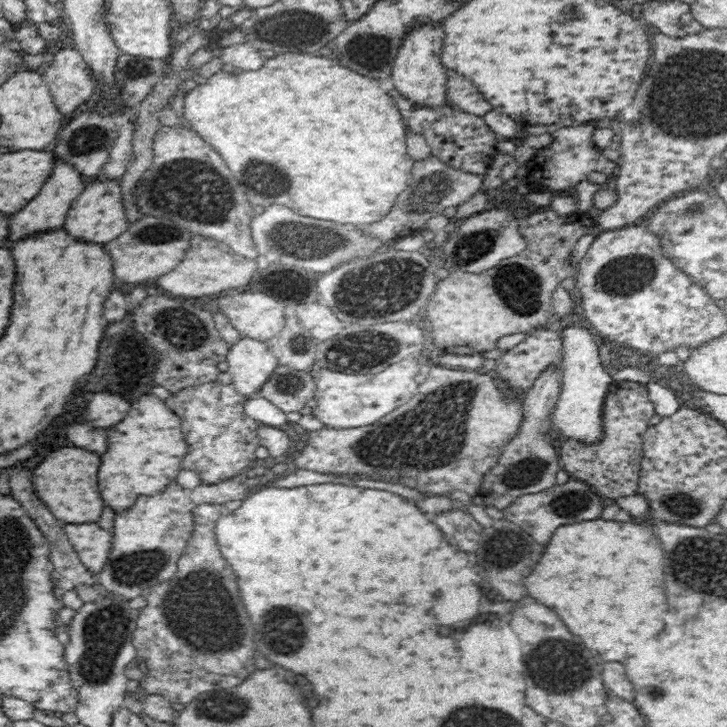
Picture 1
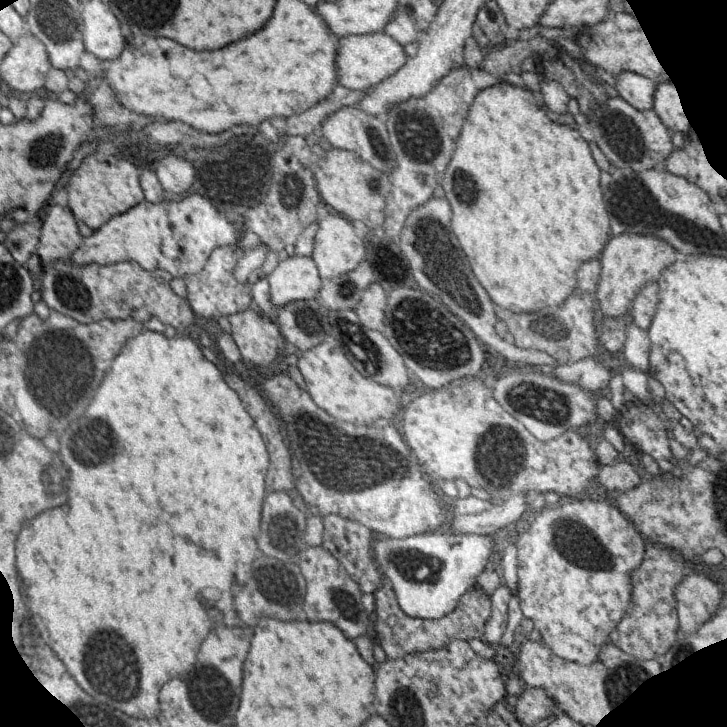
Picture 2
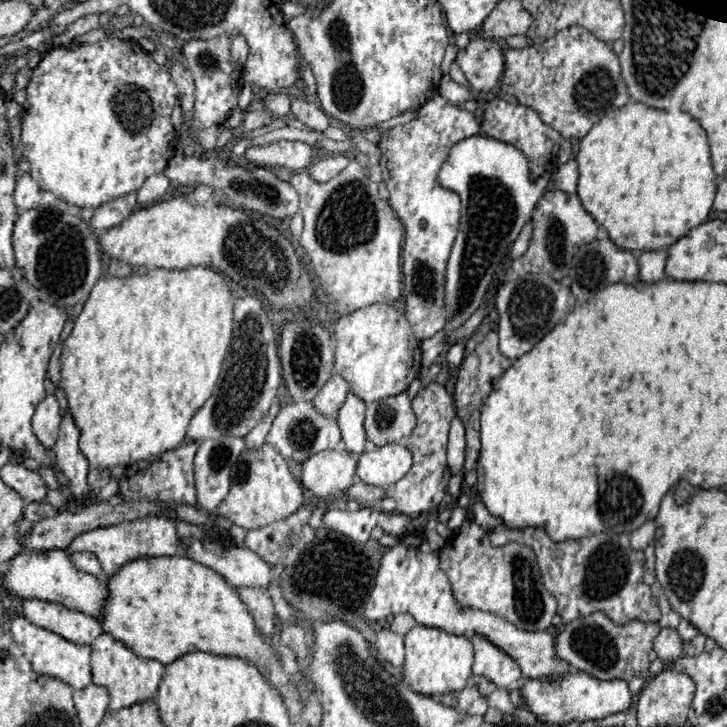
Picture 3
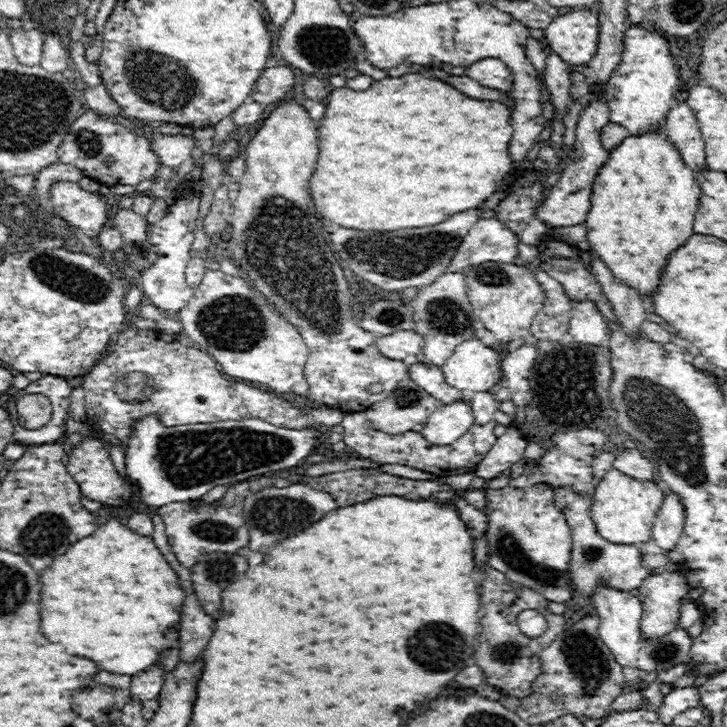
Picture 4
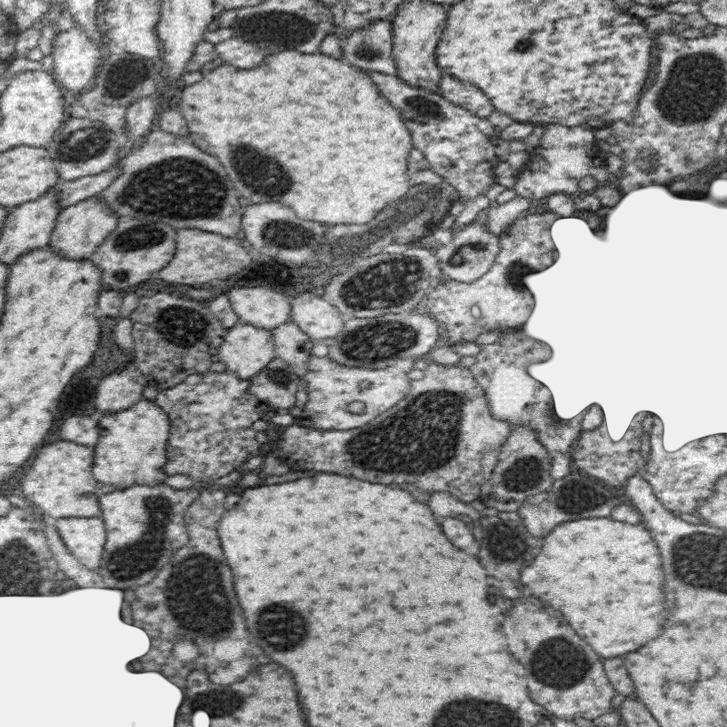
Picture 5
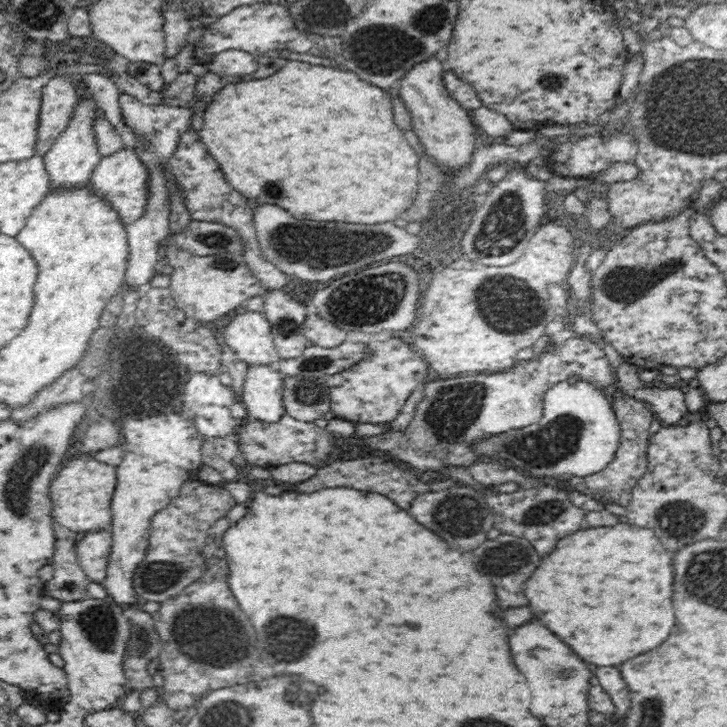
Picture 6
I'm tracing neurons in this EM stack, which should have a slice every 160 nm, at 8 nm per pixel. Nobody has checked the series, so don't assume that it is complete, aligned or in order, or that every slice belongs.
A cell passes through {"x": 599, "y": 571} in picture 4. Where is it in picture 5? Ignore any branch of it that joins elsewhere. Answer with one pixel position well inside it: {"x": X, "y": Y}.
{"x": 85, "y": 537}

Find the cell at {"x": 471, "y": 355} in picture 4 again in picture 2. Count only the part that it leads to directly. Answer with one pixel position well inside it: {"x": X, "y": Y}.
{"x": 338, "y": 249}

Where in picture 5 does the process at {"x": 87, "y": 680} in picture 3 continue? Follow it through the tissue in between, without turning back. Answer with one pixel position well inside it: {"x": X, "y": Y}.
{"x": 32, "y": 110}

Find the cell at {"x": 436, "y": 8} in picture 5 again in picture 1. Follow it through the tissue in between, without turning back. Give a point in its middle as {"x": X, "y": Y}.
{"x": 418, "y": 75}

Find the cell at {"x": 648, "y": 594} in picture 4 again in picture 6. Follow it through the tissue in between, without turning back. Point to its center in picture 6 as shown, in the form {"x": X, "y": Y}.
{"x": 94, "y": 638}

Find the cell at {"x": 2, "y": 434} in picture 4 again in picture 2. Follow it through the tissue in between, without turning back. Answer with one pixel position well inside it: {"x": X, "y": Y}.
{"x": 532, "y": 706}

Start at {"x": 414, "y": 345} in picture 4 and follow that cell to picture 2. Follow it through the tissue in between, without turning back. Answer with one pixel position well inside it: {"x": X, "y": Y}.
{"x": 370, "y": 311}

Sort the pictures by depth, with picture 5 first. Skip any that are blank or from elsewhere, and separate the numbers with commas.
5, 1, 2, 6, 3, 4

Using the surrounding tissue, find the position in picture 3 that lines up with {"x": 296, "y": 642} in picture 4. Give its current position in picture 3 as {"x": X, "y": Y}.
{"x": 650, "y": 361}

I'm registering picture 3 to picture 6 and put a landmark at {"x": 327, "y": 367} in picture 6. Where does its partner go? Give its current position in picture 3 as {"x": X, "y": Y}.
{"x": 359, "y": 400}

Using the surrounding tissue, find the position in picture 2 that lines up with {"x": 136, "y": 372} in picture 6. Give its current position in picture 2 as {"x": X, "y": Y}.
{"x": 234, "y": 176}

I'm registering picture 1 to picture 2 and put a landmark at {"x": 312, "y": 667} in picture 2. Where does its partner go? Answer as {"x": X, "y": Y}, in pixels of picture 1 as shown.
{"x": 592, "y": 569}

